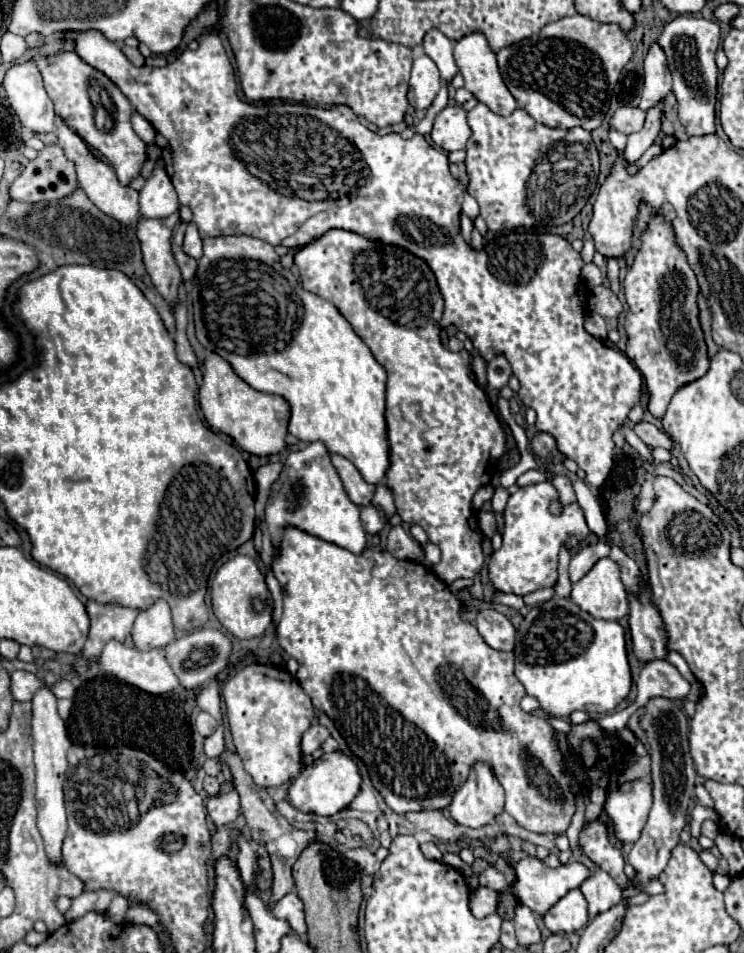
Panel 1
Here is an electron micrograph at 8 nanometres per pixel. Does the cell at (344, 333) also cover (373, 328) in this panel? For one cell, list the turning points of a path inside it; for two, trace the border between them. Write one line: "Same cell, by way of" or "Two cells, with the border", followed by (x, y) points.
Two cells, with the border (336, 307), (340, 314), (352, 325), (354, 332), (364, 340), (374, 356)

